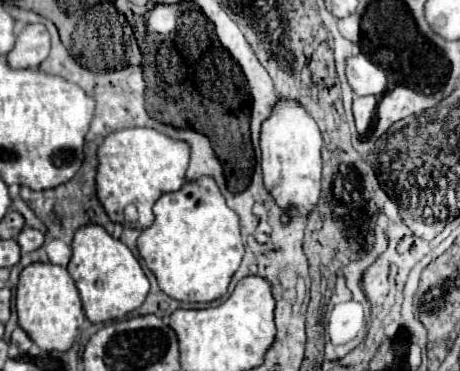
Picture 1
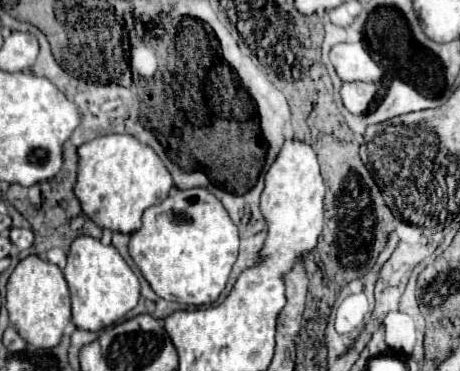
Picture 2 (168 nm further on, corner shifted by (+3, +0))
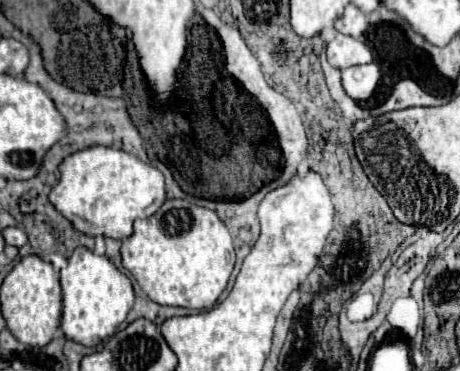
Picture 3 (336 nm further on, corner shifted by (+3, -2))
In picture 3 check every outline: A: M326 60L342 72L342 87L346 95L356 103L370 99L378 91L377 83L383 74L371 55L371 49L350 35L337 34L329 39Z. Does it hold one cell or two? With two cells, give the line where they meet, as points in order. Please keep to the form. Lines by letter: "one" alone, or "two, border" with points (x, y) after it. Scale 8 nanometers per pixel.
A: two, border (374, 61), (354, 64), (342, 72)

